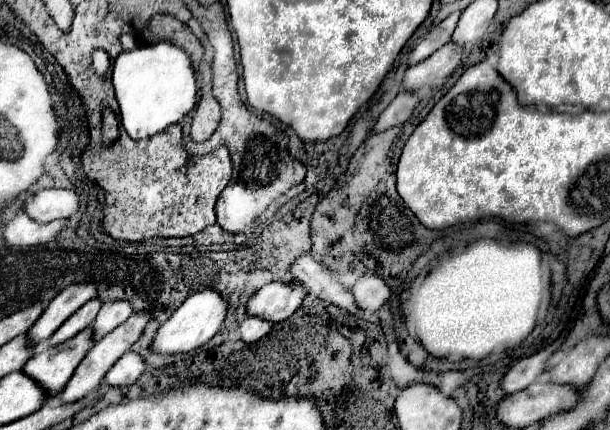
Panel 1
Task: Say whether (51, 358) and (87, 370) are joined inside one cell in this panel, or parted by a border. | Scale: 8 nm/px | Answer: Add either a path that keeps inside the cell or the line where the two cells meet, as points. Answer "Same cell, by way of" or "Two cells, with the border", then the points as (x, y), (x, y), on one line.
Two cells, with the border (56, 399), (76, 372), (76, 367), (78, 367), (82, 359), (88, 354), (88, 351), (96, 343)

